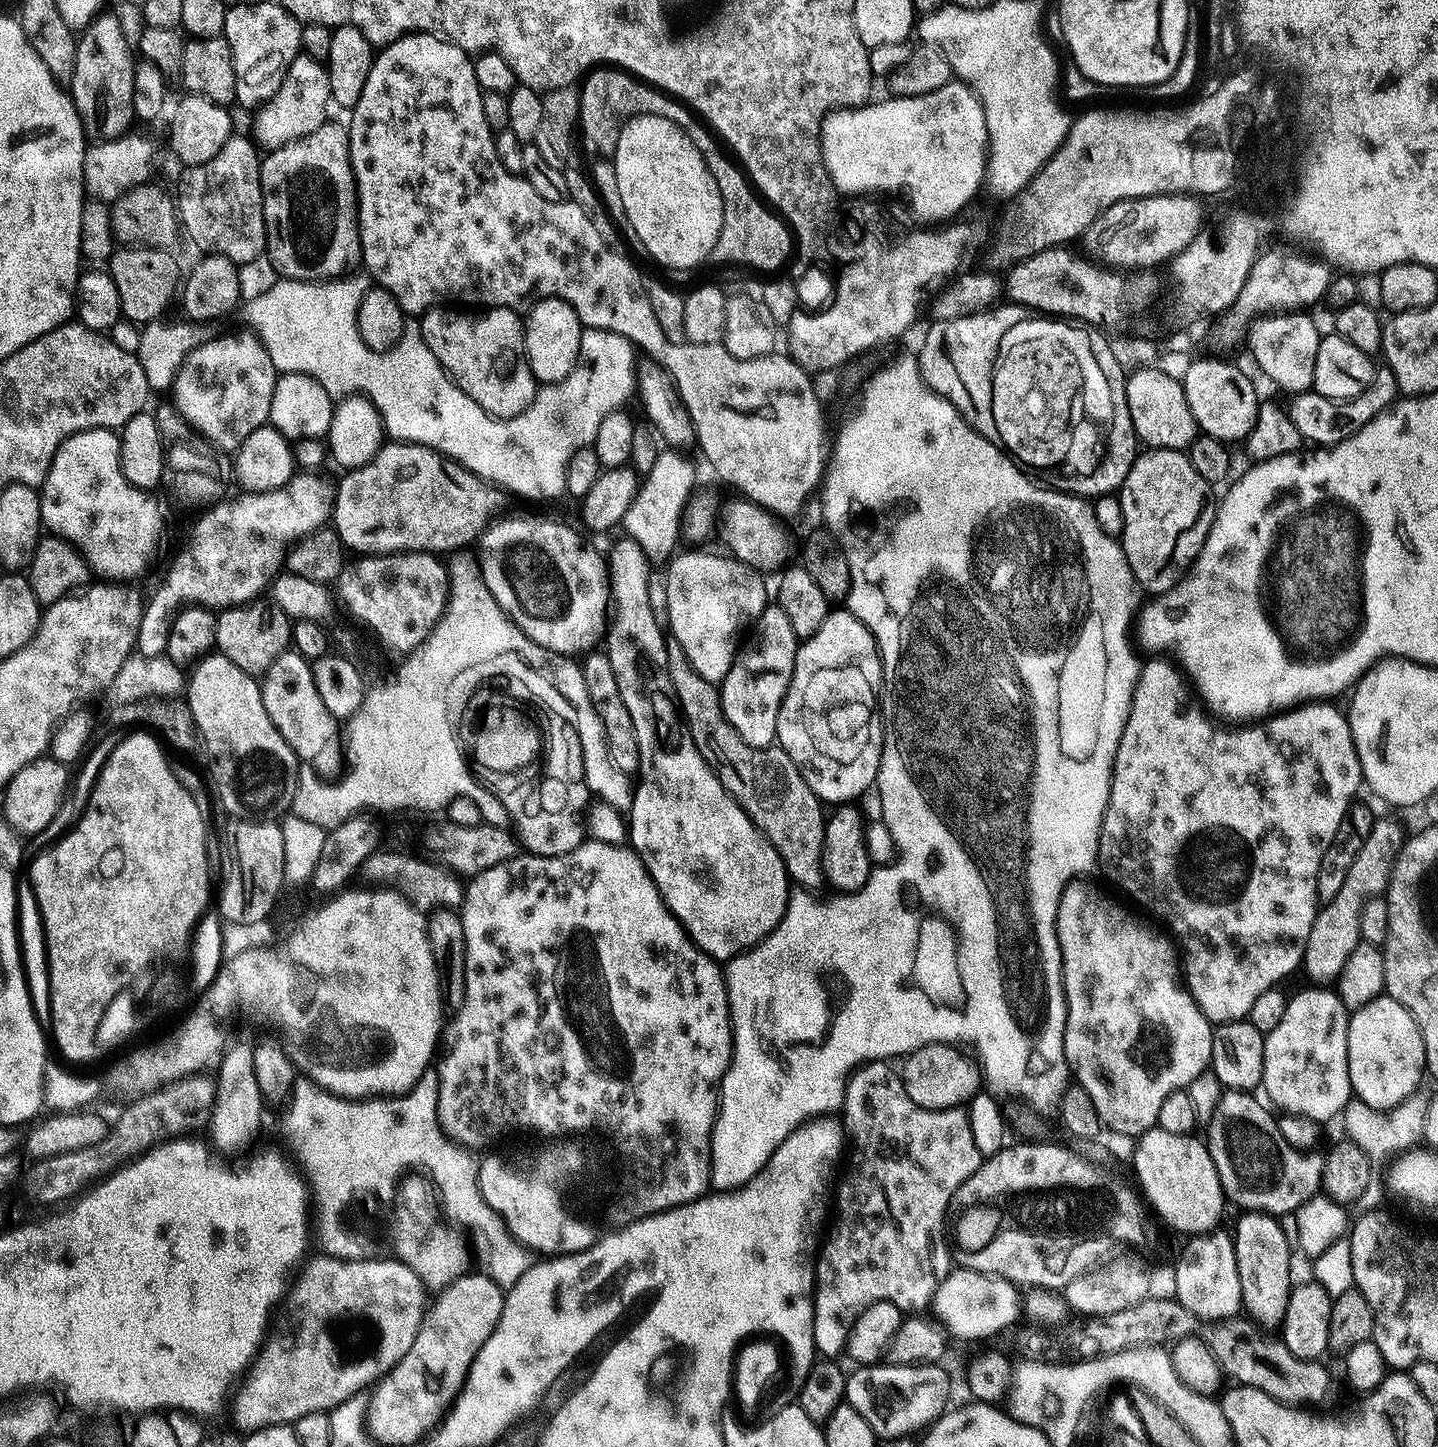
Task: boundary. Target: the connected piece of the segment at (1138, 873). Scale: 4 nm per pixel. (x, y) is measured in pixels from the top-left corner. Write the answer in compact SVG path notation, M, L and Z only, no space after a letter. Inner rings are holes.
M1152 658L1149 664L1145 663L1141 667L1140 677L1136 679L1130 714L1122 730L1112 767L1110 798L1100 827L1096 864L1110 883L1120 884L1126 895L1133 896L1146 911L1153 912L1158 919L1168 923L1167 931L1174 937L1182 953L1182 980L1189 994L1209 1022L1213 1025L1225 1024L1231 1020L1245 1019L1258 994L1266 994L1266 990L1281 983L1279 980L1283 976L1288 976L1295 968L1297 971L1301 967L1306 938L1310 938L1310 926L1318 911L1318 866L1322 862L1322 854L1326 854L1330 842L1334 842L1334 834L1338 834L1342 818L1357 799L1356 791L1362 788L1360 759L1356 753L1348 717L1341 709L1339 712L1332 705L1335 703L1304 702L1263 722L1234 726L1238 728L1227 732L1226 729L1212 724L1211 718L1192 701L1194 692L1192 688L1188 689L1189 681L1184 681L1185 673L1164 659L1168 658Z

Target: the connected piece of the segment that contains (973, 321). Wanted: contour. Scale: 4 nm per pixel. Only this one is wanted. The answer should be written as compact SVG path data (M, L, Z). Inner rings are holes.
M1004 303L972 316L960 317L960 392L964 392L964 408L960 415L975 429L976 420L996 420L996 364L1000 364L1000 352L1004 352L1004 340L1008 340L1008 332L1012 332L1012 328L1020 328L1020 324L1033 324L1038 318L1033 309L1022 306L1014 314L1015 305Z

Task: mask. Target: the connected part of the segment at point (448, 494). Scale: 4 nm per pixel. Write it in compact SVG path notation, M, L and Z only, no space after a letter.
M388 442L378 449L372 460L366 462L360 468L354 468L343 473L344 477L334 488L334 499L332 501L332 514L330 517L331 527L340 536L340 542L345 549L356 551L356 554L395 554L397 552L430 552L433 554L451 554L457 550L469 547L468 543L475 541L480 533L493 519L492 514L500 504L501 489L491 485L480 476L475 476L470 470L466 470L456 460L449 460L441 456L433 448L427 448L421 444L406 444L403 442Z

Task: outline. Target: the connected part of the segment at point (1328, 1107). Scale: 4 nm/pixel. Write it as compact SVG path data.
M1308 986L1305 992L1300 992L1295 997L1289 999L1286 1006L1286 1014L1282 1014L1282 1022L1278 1022L1278 1026L1274 1026L1274 1030L1267 1032L1264 1038L1264 1078L1262 1081L1262 1092L1265 1092L1274 1103L1280 1107L1281 1113L1289 1112L1290 1114L1298 1114L1305 1116L1317 1122L1325 1122L1324 1120L1332 1120L1343 1113L1344 1107L1348 1105L1348 1101L1353 1099L1352 1083L1350 1082L1350 1070L1348 1069L1348 1018L1350 1012L1340 1001L1335 991L1329 990L1324 986Z

